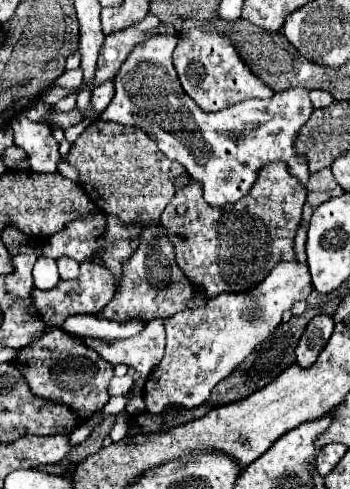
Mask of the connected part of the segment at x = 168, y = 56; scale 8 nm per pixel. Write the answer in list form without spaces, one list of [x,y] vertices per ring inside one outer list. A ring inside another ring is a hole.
[[[178,36],[174,38],[150,38],[142,44],[138,44],[132,54],[126,58],[126,62],[120,66],[116,78],[114,78],[114,86],[116,86],[116,94],[112,98],[112,102],[108,104],[108,108],[102,112],[100,120],[112,120],[124,126],[138,126],[144,132],[150,134],[150,138],[158,144],[158,150],[170,158],[180,162],[186,172],[190,174],[192,180],[202,184],[204,190],[204,200],[210,206],[224,206],[224,204],[234,204],[238,200],[242,200],[250,188],[254,186],[256,178],[258,178],[258,170],[262,170],[262,166],[266,166],[266,162],[286,162],[290,174],[294,178],[298,178],[302,182],[302,186],[306,186],[308,178],[310,178],[310,170],[308,170],[308,162],[306,156],[298,154],[292,148],[292,140],[298,136],[300,128],[308,122],[310,114],[312,114],[312,102],[308,98],[308,90],[284,90],[282,94],[274,94],[268,100],[246,100],[240,102],[236,106],[230,106],[222,112],[202,112],[198,108],[198,104],[194,100],[188,98],[188,94],[182,90],[178,76],[176,76],[176,68],[172,64],[172,52],[174,46],[178,44]]]

